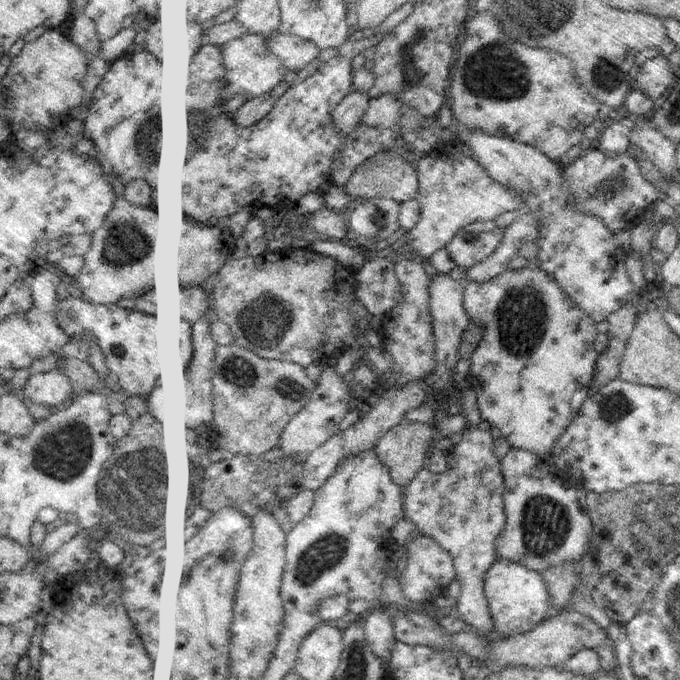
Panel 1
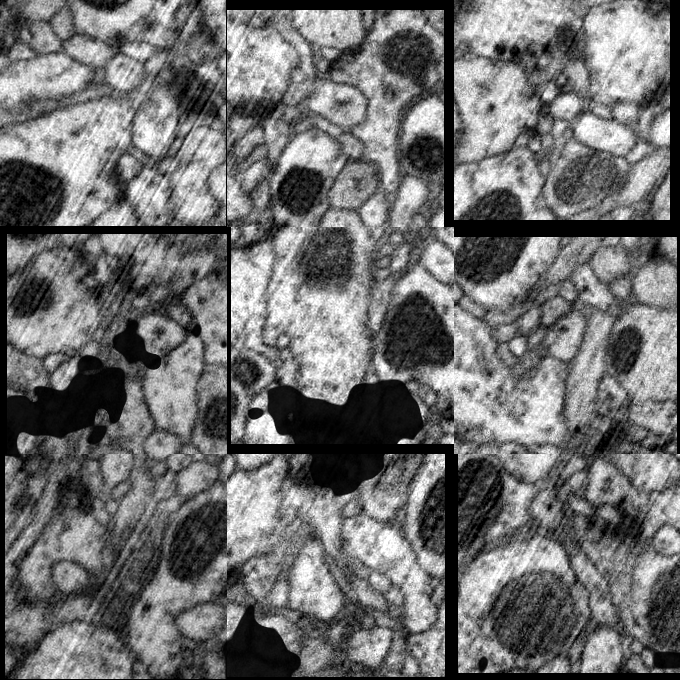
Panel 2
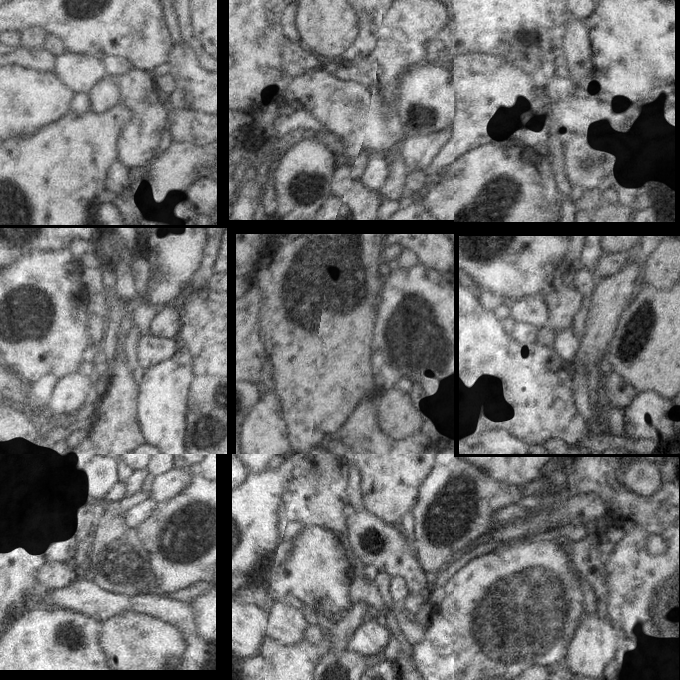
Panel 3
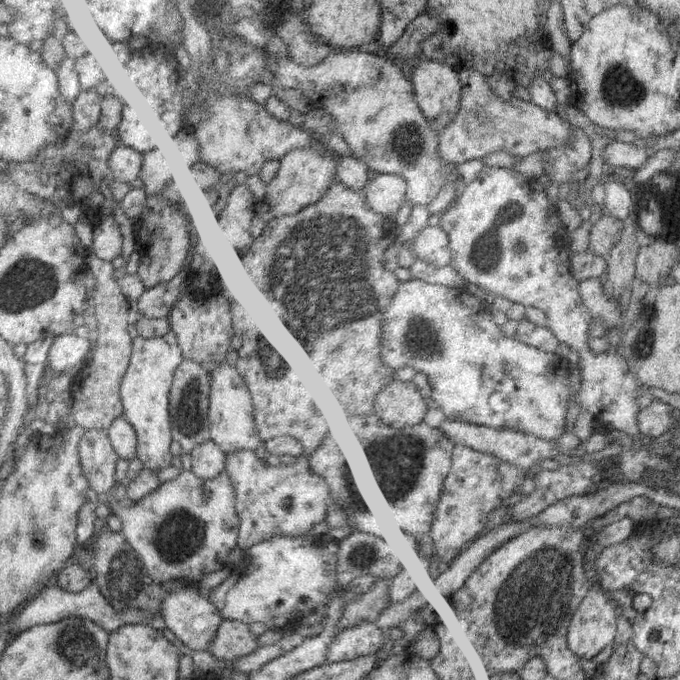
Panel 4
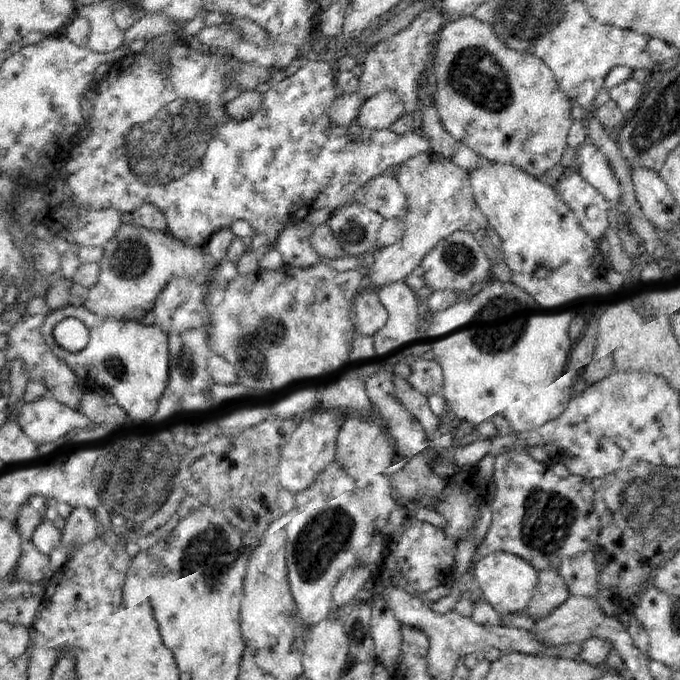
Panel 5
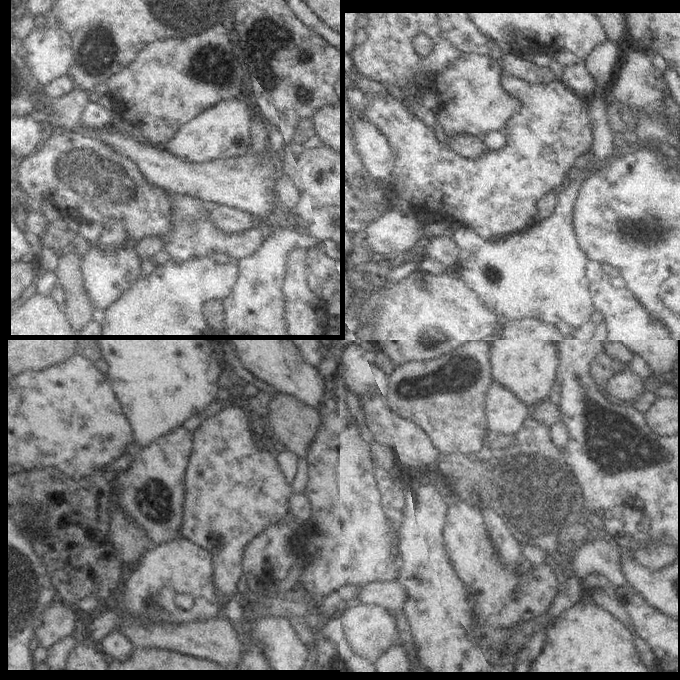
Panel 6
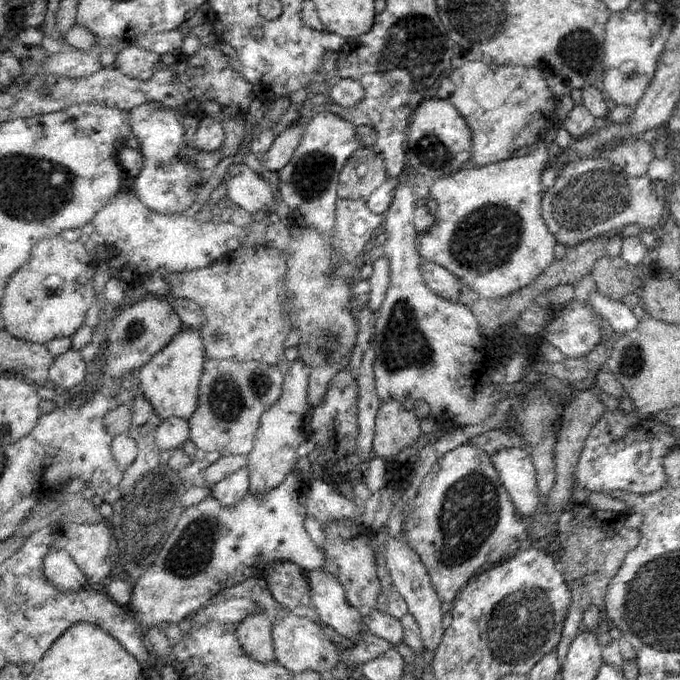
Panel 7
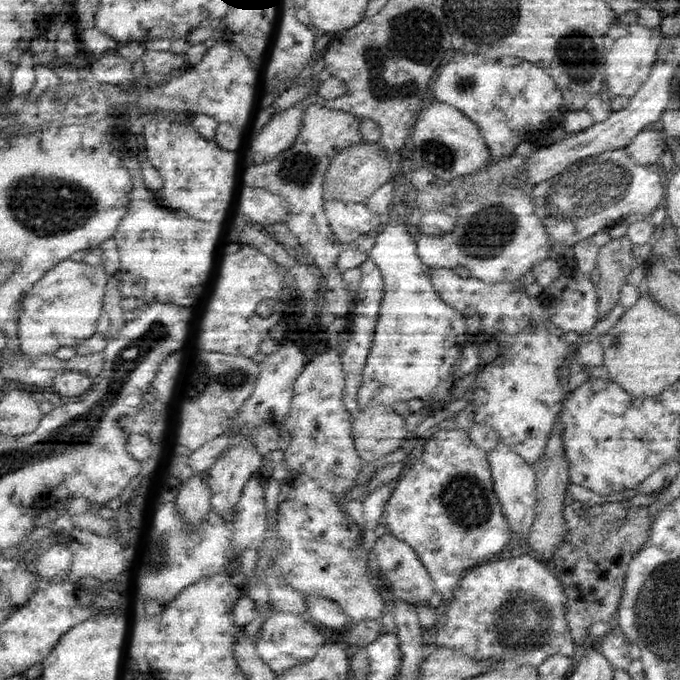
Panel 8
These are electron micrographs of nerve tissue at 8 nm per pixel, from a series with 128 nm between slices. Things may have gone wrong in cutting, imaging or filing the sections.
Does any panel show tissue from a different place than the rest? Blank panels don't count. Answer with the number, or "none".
none

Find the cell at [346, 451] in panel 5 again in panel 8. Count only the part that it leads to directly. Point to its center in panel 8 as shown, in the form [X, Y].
[380, 430]

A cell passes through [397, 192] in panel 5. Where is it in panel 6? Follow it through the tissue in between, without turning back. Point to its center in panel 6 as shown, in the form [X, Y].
[321, 177]

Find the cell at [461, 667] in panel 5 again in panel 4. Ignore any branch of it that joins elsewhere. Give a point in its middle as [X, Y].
[363, 640]

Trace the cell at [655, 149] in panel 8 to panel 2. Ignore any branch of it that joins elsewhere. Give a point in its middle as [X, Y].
[603, 136]

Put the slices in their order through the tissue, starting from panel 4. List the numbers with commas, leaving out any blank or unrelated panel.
4, 3, 2, 7, 8, 6, 1, 5

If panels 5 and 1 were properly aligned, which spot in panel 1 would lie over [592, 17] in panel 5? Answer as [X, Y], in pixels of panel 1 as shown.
[620, 6]

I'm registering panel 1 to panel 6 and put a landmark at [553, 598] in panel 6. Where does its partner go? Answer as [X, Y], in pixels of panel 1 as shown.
[120, 597]

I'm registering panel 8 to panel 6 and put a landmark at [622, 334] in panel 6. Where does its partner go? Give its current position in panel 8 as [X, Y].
[77, 315]

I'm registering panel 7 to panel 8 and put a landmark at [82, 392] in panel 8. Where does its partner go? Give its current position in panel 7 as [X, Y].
[75, 386]

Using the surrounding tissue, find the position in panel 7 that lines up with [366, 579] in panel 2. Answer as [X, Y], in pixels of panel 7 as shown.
[378, 596]

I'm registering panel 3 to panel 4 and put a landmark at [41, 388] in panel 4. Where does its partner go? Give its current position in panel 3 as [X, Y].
[51, 429]

